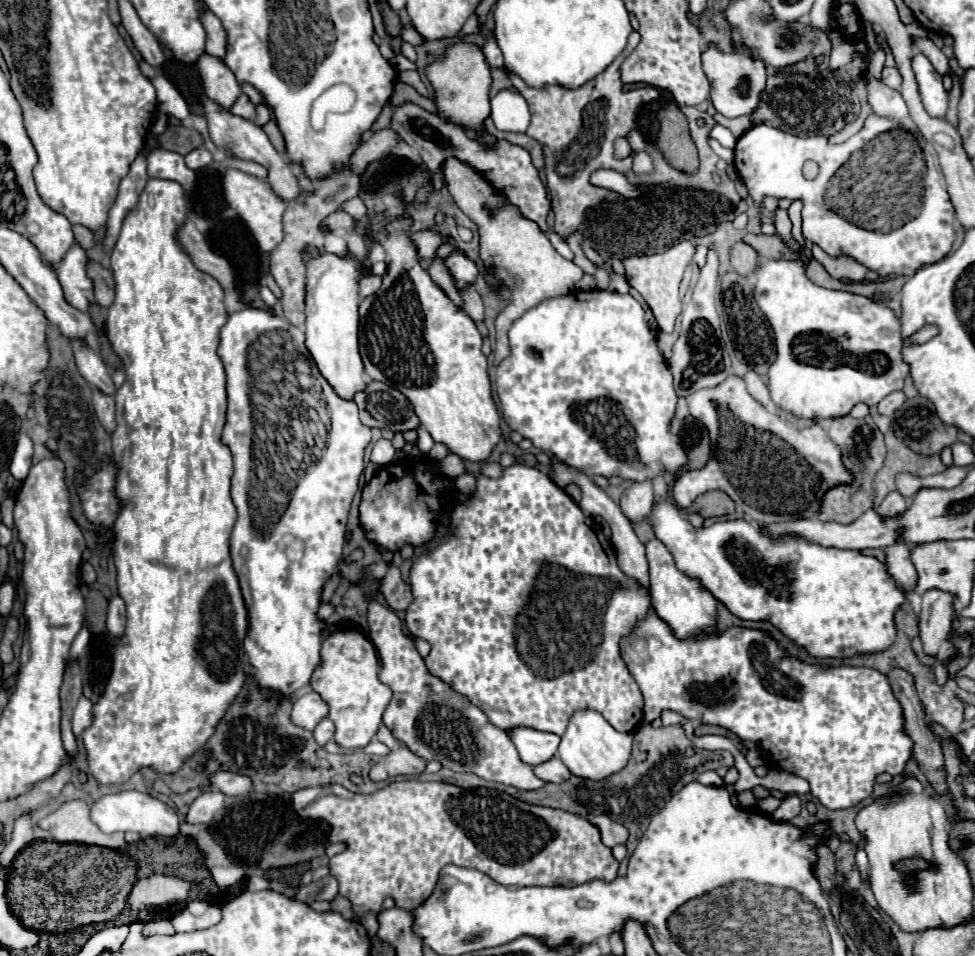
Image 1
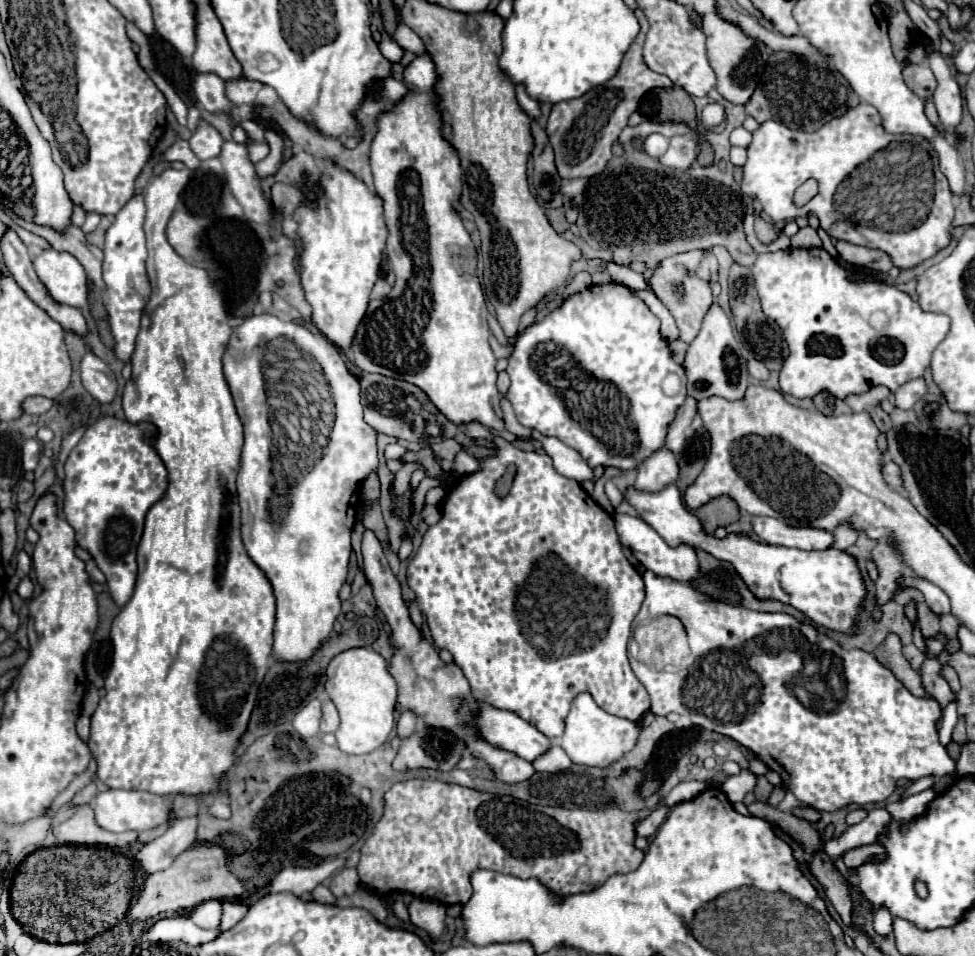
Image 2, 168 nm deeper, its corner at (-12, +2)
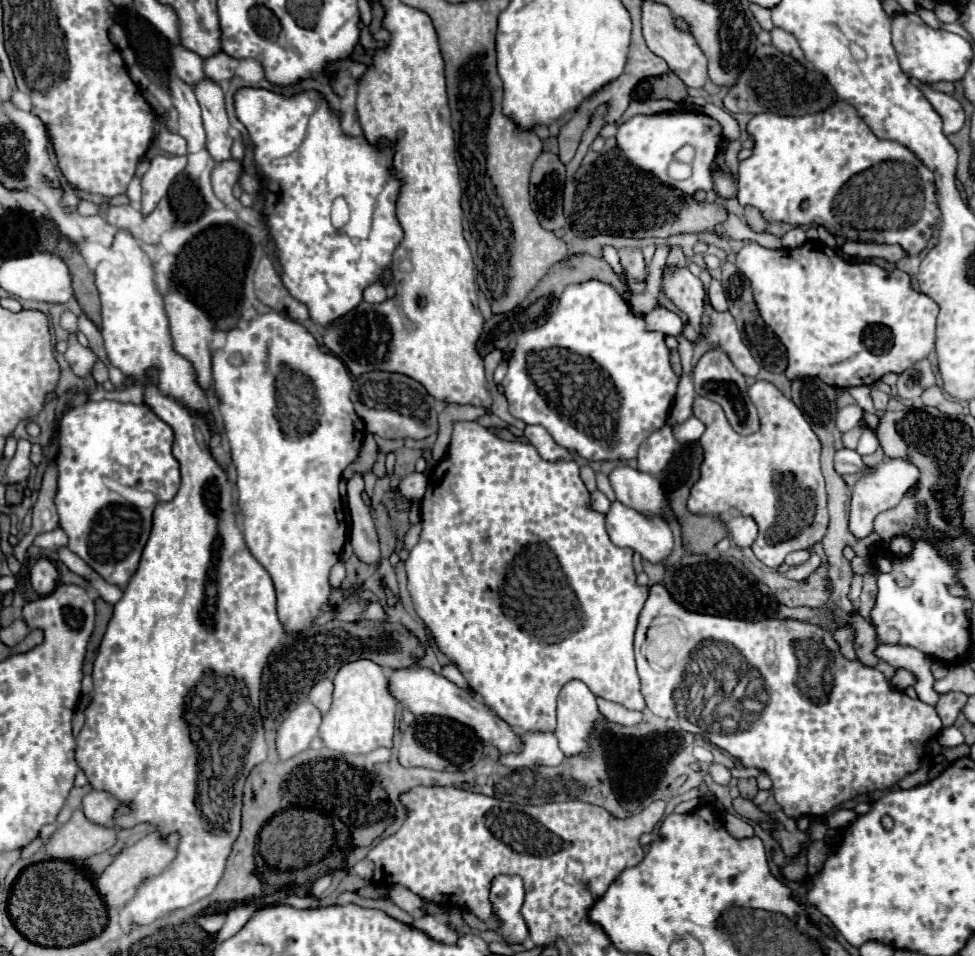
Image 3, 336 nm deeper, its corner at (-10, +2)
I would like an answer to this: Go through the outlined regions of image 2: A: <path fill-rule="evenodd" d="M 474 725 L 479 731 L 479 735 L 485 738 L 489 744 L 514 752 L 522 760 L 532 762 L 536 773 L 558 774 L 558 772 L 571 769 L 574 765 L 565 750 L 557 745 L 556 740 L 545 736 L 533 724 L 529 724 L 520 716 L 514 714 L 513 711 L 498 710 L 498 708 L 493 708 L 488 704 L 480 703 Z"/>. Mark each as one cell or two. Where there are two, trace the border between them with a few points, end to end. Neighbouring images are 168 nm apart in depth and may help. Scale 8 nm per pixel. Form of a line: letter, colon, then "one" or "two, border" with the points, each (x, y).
A: two, border (555, 742), (544, 753), (532, 762)

